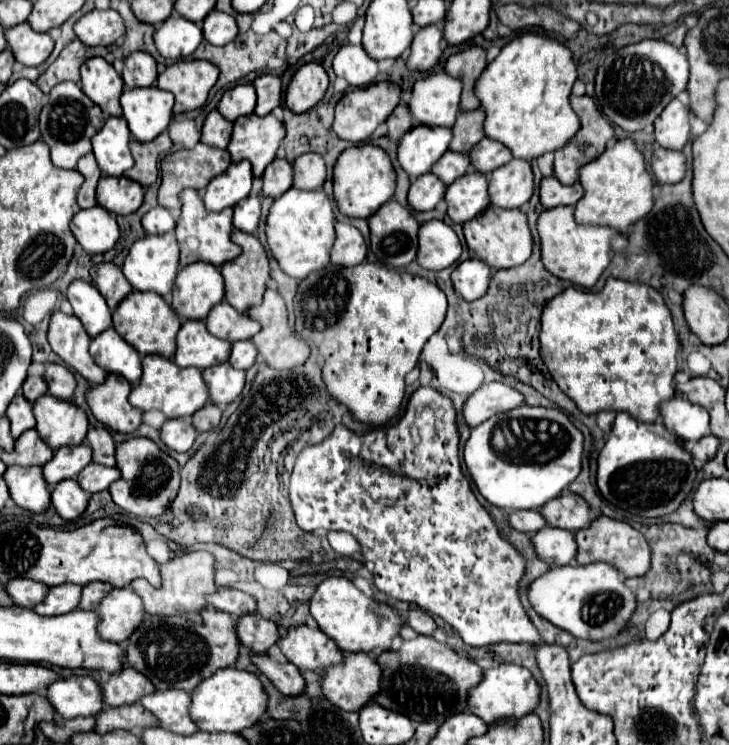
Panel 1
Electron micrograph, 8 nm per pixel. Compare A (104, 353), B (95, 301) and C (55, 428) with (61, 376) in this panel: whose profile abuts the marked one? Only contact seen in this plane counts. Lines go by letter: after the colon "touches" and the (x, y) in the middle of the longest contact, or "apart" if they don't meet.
A: apart
B: apart
C: touches (59, 398)

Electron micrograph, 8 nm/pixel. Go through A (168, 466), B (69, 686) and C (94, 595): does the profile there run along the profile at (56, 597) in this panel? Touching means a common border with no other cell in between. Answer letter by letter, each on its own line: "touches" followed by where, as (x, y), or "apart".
A: apart
B: apart
C: touches (79, 597)

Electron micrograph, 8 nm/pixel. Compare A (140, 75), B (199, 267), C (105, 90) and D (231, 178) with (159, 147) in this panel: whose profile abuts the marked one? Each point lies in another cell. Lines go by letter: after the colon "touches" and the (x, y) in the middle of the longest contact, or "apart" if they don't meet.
A: apart
B: apart
C: apart
D: apart

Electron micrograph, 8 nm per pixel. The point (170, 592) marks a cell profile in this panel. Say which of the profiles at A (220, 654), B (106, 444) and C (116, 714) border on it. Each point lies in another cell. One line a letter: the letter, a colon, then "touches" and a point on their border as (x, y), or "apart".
A: touches (171, 615)
B: apart
C: apart

